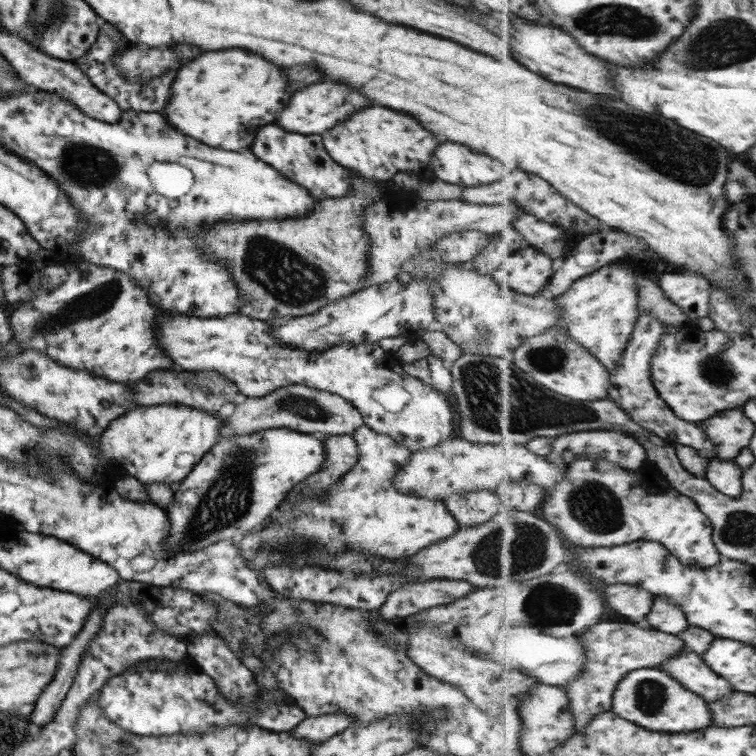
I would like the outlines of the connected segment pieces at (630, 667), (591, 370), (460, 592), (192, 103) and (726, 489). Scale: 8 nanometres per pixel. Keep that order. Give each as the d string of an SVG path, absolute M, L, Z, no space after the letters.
M600 622L590 626L582 634L581 641L587 655L585 670L571 684L563 687L578 729L586 729L598 714L612 710L614 694L620 682L630 673L641 668L661 669L667 660L677 658L683 649L688 649L678 635L629 622Z
M561 326L525 339L525 344L516 350L513 359L521 372L525 371L539 384L573 400L593 402L609 397L608 392L612 388L609 368L590 350L573 340Z
M429 580L393 588L378 608L384 619L406 617L423 609L453 602L475 590L475 586L457 580Z
M245 50L205 52L197 56L193 64L187 62L183 68L179 68L179 80L173 78L173 84L169 88L171 92L169 102L158 113L167 114L163 118L185 136L191 136L213 148L239 150L249 146L255 130L263 124L273 122L277 110L281 110L281 106L285 106L285 102L289 100L289 94L285 92L285 88L281 88L281 84L285 84L285 76L281 76L281 68L261 60L257 54L251 54Z
M719 458L711 459L705 478L709 479L717 490L731 498L743 494L744 471L733 460L721 461Z

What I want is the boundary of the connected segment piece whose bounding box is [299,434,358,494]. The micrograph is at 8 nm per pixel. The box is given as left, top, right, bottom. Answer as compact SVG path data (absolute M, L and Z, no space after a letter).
M324 435L321 438L325 462L317 474L305 478L307 488L299 488L301 494L324 493L324 490L339 480L343 474L356 464L358 452L356 442L351 435Z

